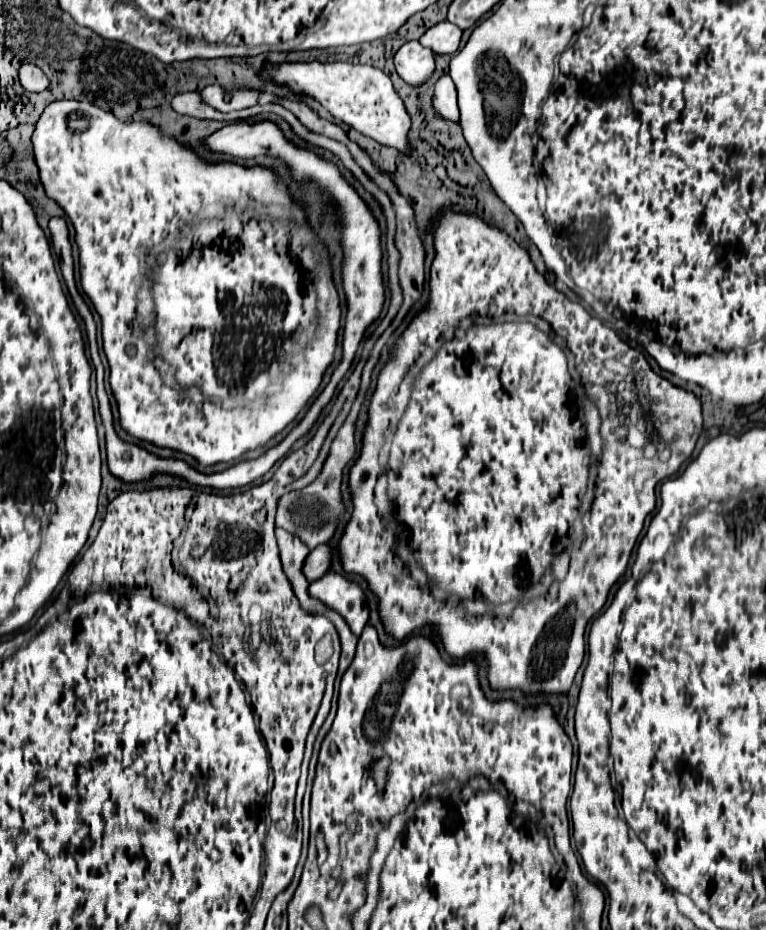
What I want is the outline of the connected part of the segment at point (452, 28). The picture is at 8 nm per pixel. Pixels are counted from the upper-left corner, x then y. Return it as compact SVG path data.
M439 22L433 28L429 28L421 36L421 44L431 48L435 54L455 54L461 44L461 30L451 22Z

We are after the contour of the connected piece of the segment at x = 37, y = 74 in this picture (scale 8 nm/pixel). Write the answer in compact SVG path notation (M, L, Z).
M23 64L19 70L19 80L23 84L25 90L29 92L43 92L49 86L49 78L45 76L45 72L33 64Z

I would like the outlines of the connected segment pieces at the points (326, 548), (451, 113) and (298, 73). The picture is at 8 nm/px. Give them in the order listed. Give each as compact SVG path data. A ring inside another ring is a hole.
M321 544L315 550L311 550L311 554L307 556L307 562L303 566L307 580L313 582L313 580L321 578L329 570L331 560L333 560L333 548L329 544Z
M443 76L435 84L435 94L433 94L433 106L435 110L451 122L459 122L459 108L457 108L457 92L455 84L449 76Z
M291 62L281 66L267 66L263 74L277 80L279 84L289 86L297 94L313 96L337 120L353 126L379 144L397 148L401 154L411 156L411 144L407 136L411 128L411 116L399 94L393 90L391 78L383 70L367 64L347 62Z

